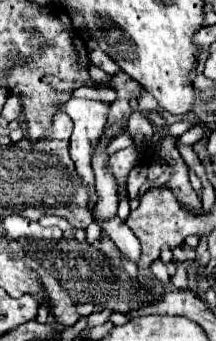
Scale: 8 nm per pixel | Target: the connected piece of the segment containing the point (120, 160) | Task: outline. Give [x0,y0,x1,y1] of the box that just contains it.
[108,146,140,186]

